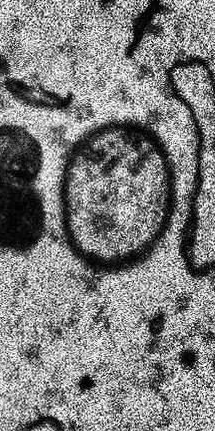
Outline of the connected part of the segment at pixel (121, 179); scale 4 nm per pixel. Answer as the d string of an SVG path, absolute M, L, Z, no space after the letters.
M118 128L105 129L102 133L94 133L87 138L85 144L72 156L71 164L67 166L67 178L63 184L63 206L67 209L67 235L72 245L84 257L95 263L126 263L151 248L151 245L159 237L164 225L167 224L167 211L169 208L169 194L171 191L171 175L167 171L167 161L163 158L163 152L155 144L152 138L146 135L139 135L131 131L120 131Z

